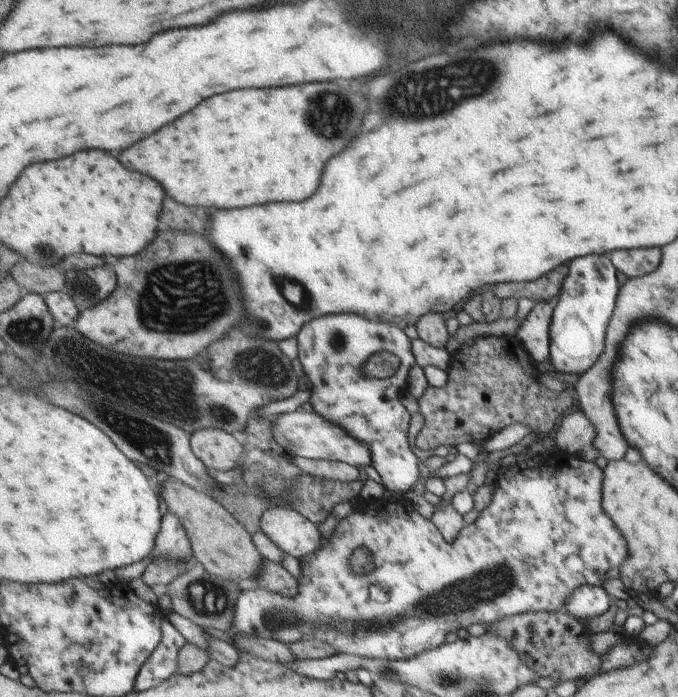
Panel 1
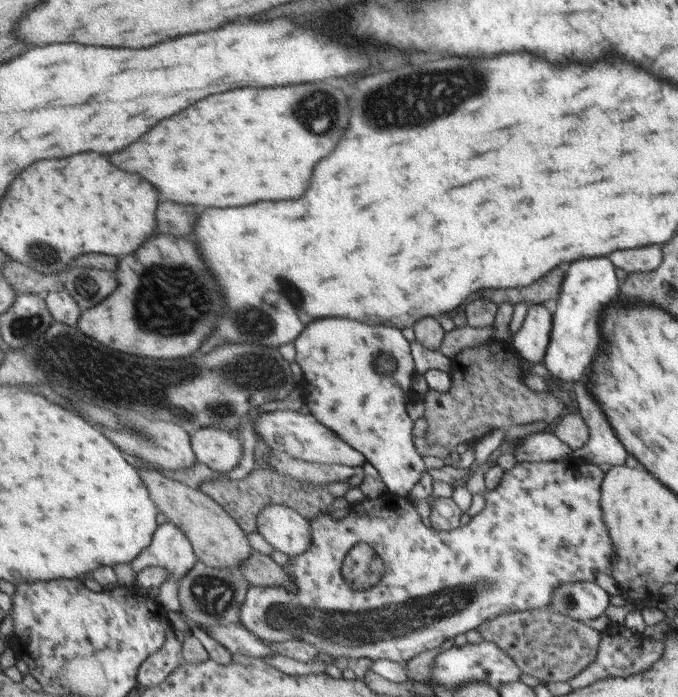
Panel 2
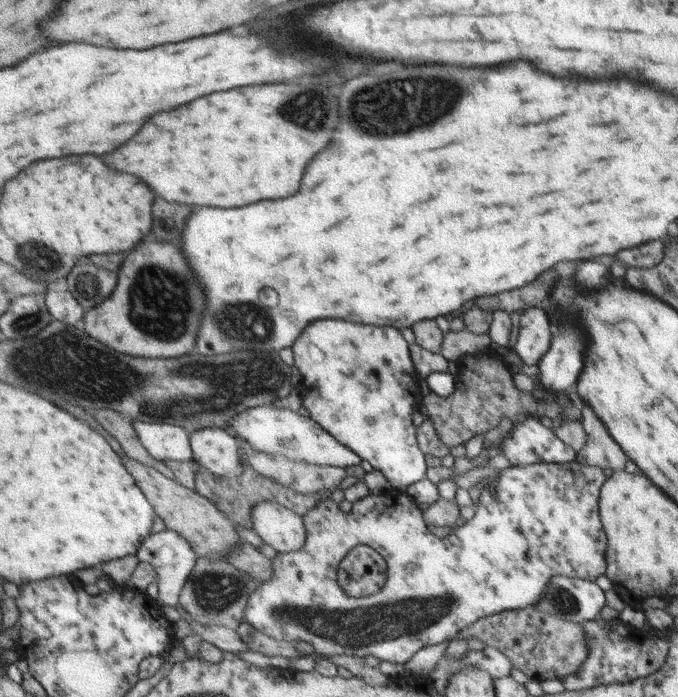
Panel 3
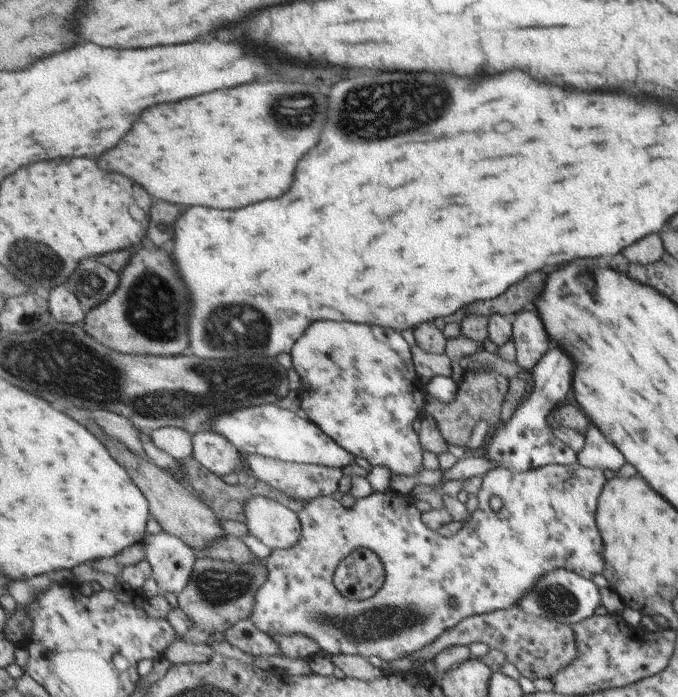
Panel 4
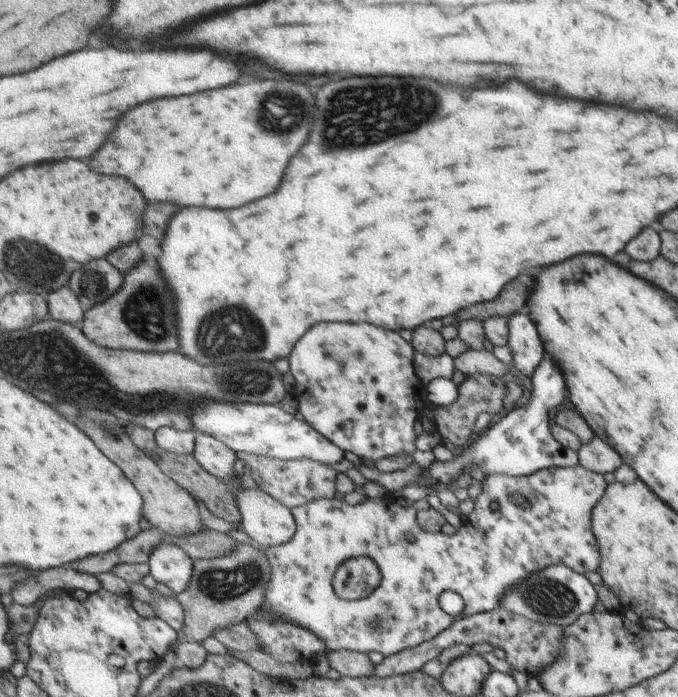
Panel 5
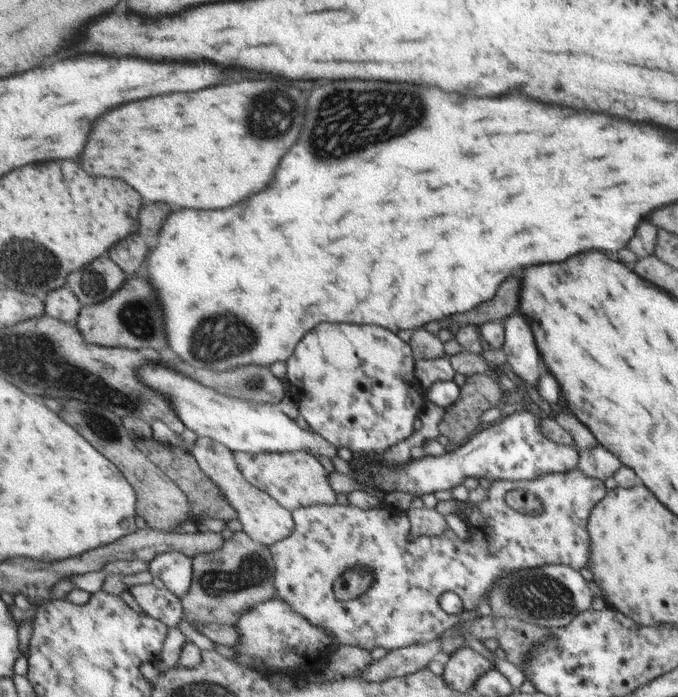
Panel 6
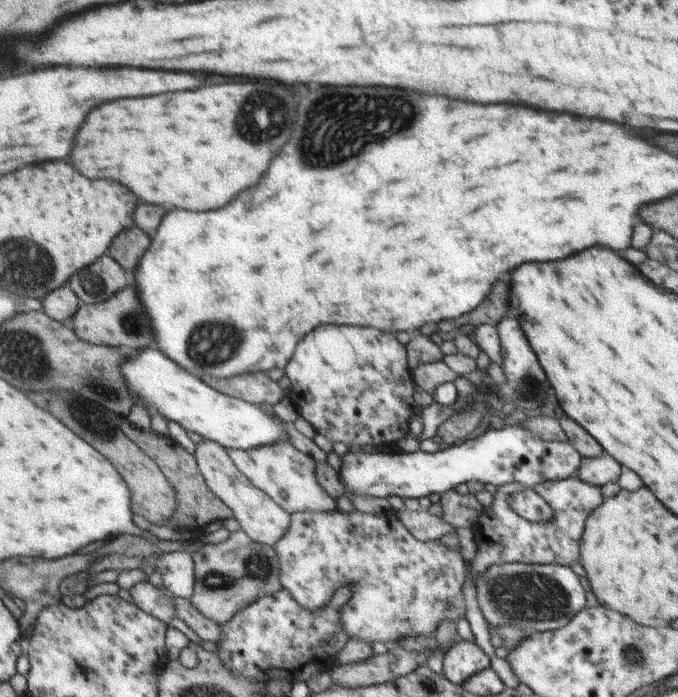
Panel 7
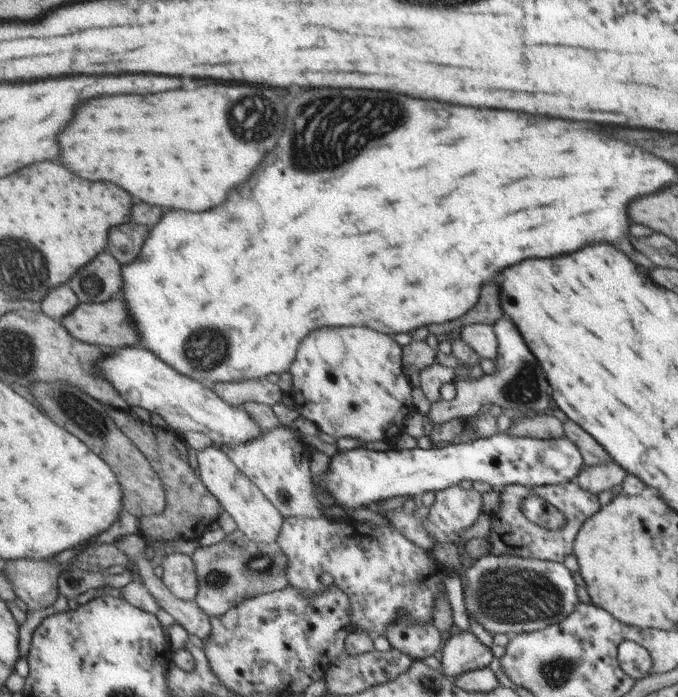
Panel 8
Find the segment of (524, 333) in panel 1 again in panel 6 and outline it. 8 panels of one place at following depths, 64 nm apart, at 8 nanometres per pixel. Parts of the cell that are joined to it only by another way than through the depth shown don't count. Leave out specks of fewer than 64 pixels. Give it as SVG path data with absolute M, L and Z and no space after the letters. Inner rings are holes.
M515 312L502 322L505 331L505 342L502 350L507 363L514 373L534 388L541 376L542 356L536 348L534 334L520 312Z

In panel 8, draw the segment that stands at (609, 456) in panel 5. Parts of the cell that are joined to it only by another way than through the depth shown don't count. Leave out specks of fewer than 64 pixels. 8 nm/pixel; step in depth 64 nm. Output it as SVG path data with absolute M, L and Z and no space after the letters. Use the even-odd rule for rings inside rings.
M612 460L598 465L584 465L574 480L582 488L599 495L603 490L622 484L626 475L622 466Z

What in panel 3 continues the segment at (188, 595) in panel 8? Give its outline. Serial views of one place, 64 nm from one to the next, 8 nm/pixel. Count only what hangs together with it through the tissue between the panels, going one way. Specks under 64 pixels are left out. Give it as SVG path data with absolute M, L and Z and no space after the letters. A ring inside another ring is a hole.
M165 529L152 534L150 539L142 546L139 552L141 563L153 564L158 570L158 582L161 588L160 602L162 606L178 606L180 596L187 587L188 582L195 574L196 565L199 563L199 553L194 545L176 530Z

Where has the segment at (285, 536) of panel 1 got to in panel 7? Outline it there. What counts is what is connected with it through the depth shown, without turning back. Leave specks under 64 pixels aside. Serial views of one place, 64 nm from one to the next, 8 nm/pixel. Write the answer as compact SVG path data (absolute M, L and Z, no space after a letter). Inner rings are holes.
M206 439L197 444L197 450L195 456L208 486L234 510L235 518L241 524L242 530L255 542L276 547L284 536L288 535L291 528L291 513L264 490L257 488L248 476L240 471L235 460L232 460L231 452L222 444Z

